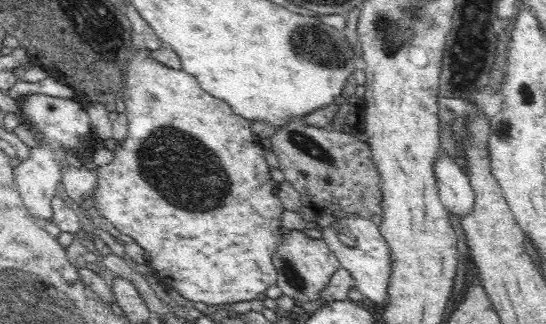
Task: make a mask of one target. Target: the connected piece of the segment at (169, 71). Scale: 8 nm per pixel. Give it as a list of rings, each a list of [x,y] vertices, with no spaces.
[[[148,47],[134,50],[130,59],[124,59],[124,63],[122,63],[122,70],[125,73],[123,99],[127,117],[124,119],[124,139],[120,139],[120,142],[116,143],[112,161],[97,168],[98,187],[91,195],[92,201],[95,203],[94,212],[104,216],[119,232],[129,235],[142,249],[145,249],[153,275],[161,280],[167,288],[176,290],[184,299],[194,303],[206,303],[206,305],[228,305],[256,299],[259,297],[258,295],[265,294],[271,285],[277,283],[277,269],[273,258],[280,241],[282,241],[280,218],[285,209],[283,203],[272,195],[273,191],[277,191],[278,183],[274,182],[270,175],[270,166],[264,156],[266,150],[252,130],[252,121],[240,117],[240,114],[233,113],[227,103],[200,89],[193,75],[183,69],[176,70],[166,66],[156,60],[150,52],[151,49]]]

